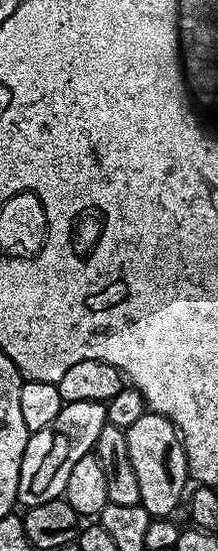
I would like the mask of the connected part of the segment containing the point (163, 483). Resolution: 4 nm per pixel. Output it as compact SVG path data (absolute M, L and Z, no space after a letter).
M147 412L125 429L128 439L128 455L132 458L132 467L136 470L136 479L140 486L140 499L151 518L173 518L178 504L183 504L187 492L186 481L191 480L186 452L178 429L159 413Z

